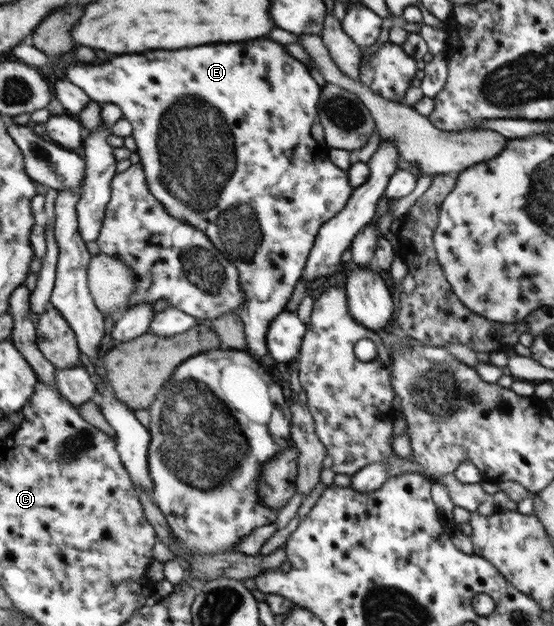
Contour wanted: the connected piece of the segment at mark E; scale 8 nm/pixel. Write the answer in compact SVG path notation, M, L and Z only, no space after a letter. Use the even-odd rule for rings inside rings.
M257 38L257 42L229 42L229 44L211 44L211 46L193 46L193 48L181 48L181 50L149 50L141 54L129 54L129 56L114 55L115 58L105 60L103 64L71 63L62 68L63 79L78 86L91 101L96 103L116 104L122 117L132 126L131 138L135 142L135 150L139 156L139 164L145 178L147 191L162 204L165 213L173 218L181 218L182 222L189 222L197 230L205 235L215 244L218 251L221 251L229 262L236 266L238 277L240 278L240 289L245 296L245 303L240 308L242 325L244 326L244 339L247 348L246 352L253 354L257 362L263 360L265 354L269 354L266 346L268 326L271 320L281 311L285 310L287 301L294 289L295 283L300 280L304 272L308 254L319 236L320 227L325 222L336 217L340 210L351 199L351 184L348 183L346 171L341 170L331 160L327 160L327 148L315 142L309 136L309 126L313 122L315 106L319 100L319 86L315 80L309 76L307 68L291 58L284 49L284 45L273 42L271 38ZM237 206L247 206L249 212L243 212L243 224L241 224L241 212L237 212Z

